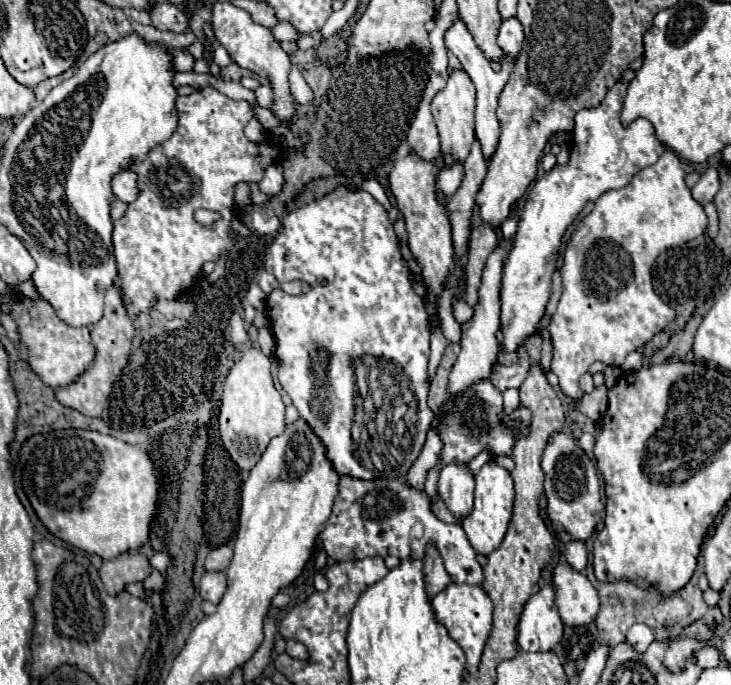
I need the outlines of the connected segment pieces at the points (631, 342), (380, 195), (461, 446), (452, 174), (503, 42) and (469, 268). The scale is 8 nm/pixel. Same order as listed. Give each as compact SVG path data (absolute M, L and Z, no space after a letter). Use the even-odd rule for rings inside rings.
M664 150L656 164L642 168L628 186L620 190L608 190L598 200L594 210L576 226L572 240L564 250L564 266L562 274L562 296L556 312L552 314L548 332L552 340L552 372L560 380L560 390L568 398L582 400L584 392L578 386L578 378L588 370L588 366L596 360L608 366L622 366L626 356L634 350L642 350L644 344L664 330L668 322L674 318L674 310L664 304L654 288L650 278L650 268L656 262L658 254L666 248L682 246L704 234L708 218L702 206L692 198L688 186L684 184L684 176L692 172L692 168L682 162L672 150ZM624 250L630 254L630 266L624 266Z
M366 180L364 184L362 184L362 188L368 192L368 194L372 194L386 210L390 210L390 200L388 200L388 196L386 196L386 192L384 192L384 188L378 184L378 180Z
M482 380L478 382L476 386L472 386L472 390L468 390L468 394L458 394L456 398L456 410L446 416L438 428L440 428L440 436L442 436L442 442L444 442L444 450L442 450L442 464L448 464L448 462L470 462L478 452L482 452L484 448L492 448L494 456L500 456L500 454L508 454L512 452L512 444L514 444L514 438L518 432L526 432L528 430L528 410L524 410L522 406L518 406L512 416L508 420L500 420L500 412L502 412L502 394L492 386L490 380ZM514 422L520 422L520 430L512 430L512 424Z
M438 158L436 164L440 166L438 180L436 180L438 194L440 194L440 200L448 202L448 198L458 190L460 182L462 182L462 164L454 164L454 166L446 168L444 162L442 162L442 158Z
M516 16L502 20L500 34L498 34L498 46L504 50L504 54L510 54L516 58L522 42L524 42L524 32L522 32L520 20Z
M480 224L470 234L470 250L468 250L468 264L466 264L466 304L474 306L478 300L480 276L490 252L498 246L498 234L492 226Z

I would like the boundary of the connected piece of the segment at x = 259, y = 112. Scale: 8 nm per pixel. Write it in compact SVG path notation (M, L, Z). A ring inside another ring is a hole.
M254 102L254 112L257 116L257 119L266 130L269 130L280 124L280 121L271 113L269 109L260 108L257 102Z

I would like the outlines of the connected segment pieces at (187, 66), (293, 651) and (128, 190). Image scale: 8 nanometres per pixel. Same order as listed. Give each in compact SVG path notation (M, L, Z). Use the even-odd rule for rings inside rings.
M172 48L168 54L172 56L172 70L174 72L192 72L196 58L186 48Z
M286 640L286 652L294 658L308 658L308 650L304 650L304 644L296 642L296 640Z
M126 170L124 174L120 174L120 178L116 178L116 182L112 182L112 192L126 204L134 202L138 196L138 176L136 172Z

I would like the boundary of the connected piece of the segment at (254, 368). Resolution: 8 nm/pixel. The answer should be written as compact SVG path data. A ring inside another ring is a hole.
M246 348L234 362L232 370L224 382L222 406L220 406L220 440L228 450L230 458L242 468L250 470L264 454L268 442L280 436L286 428L284 424L284 402L272 384L270 376L272 362L258 348Z

